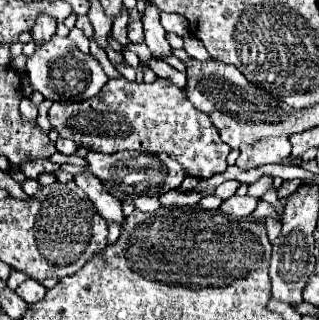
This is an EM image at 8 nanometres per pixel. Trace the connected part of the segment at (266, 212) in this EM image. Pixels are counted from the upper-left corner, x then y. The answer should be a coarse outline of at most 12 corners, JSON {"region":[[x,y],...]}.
{"region":[[260,200],[250,220],[278,218],[268,202]]}

